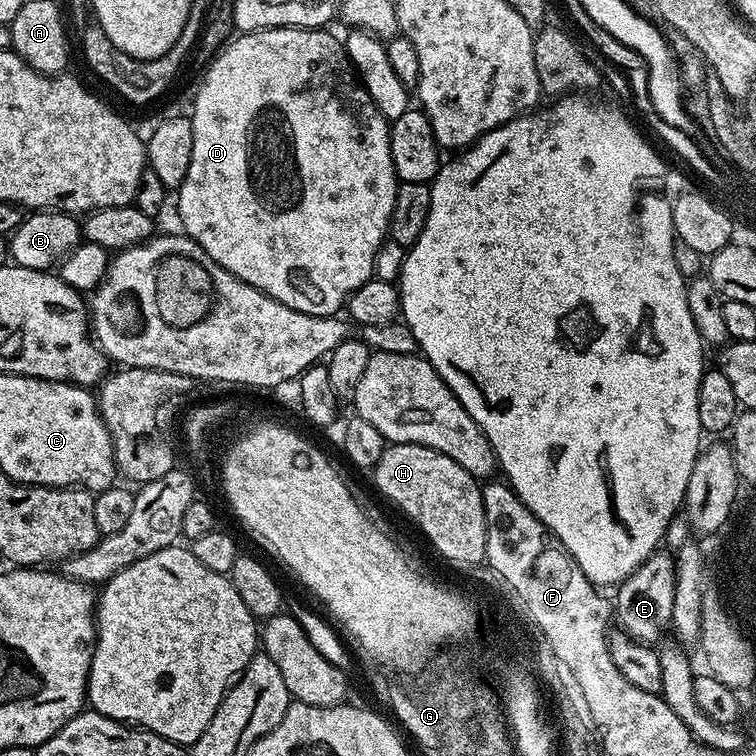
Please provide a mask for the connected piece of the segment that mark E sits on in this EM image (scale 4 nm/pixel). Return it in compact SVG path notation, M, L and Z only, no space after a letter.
M657 550L642 562L615 589L614 620L619 631L625 632L632 640L649 646L671 625L671 610L674 608L676 562L673 553L668 550Z

